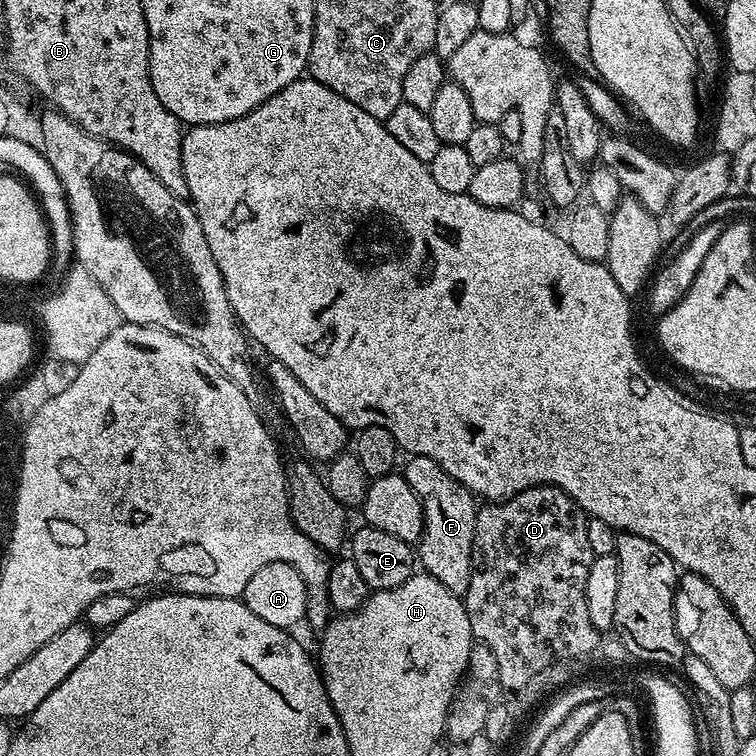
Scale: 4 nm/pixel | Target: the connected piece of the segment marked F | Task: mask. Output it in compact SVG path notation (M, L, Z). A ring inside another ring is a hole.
M409 455L408 461L402 464L402 475L406 482L418 494L424 511L424 533L418 541L418 564L428 575L438 578L446 590L455 596L463 597L470 586L472 573L472 547L478 511L477 497L472 495L462 482L450 478L434 458L422 458Z

